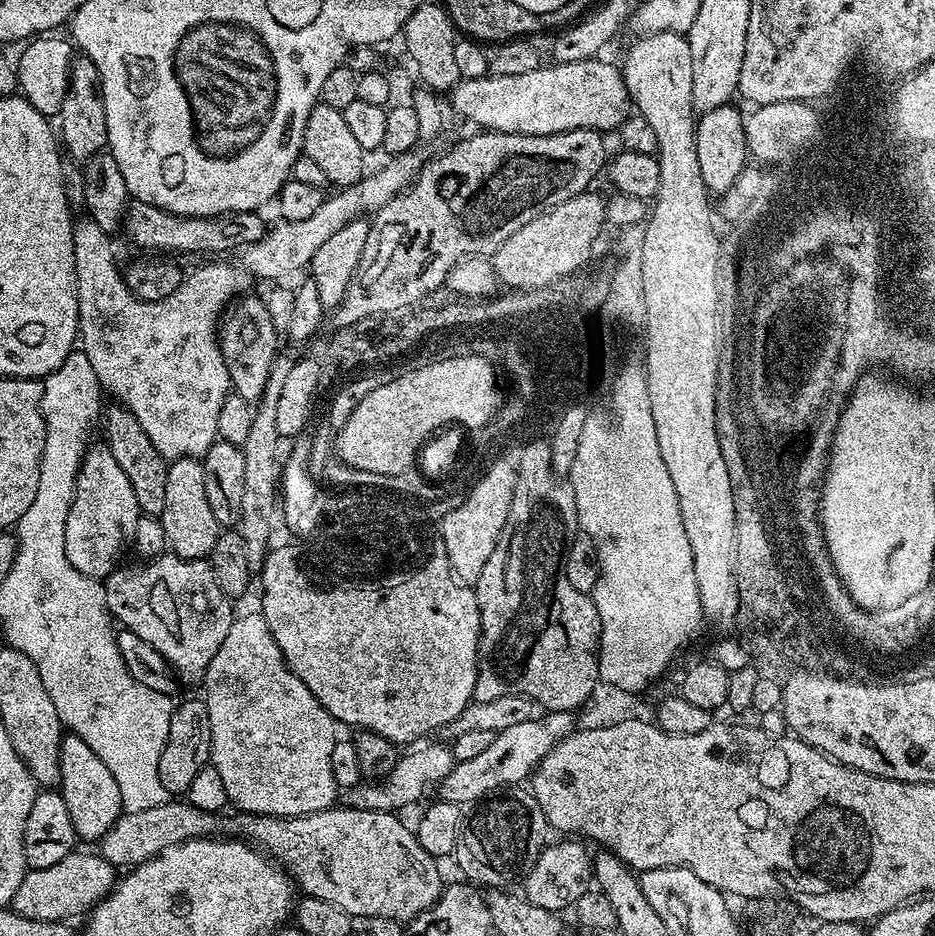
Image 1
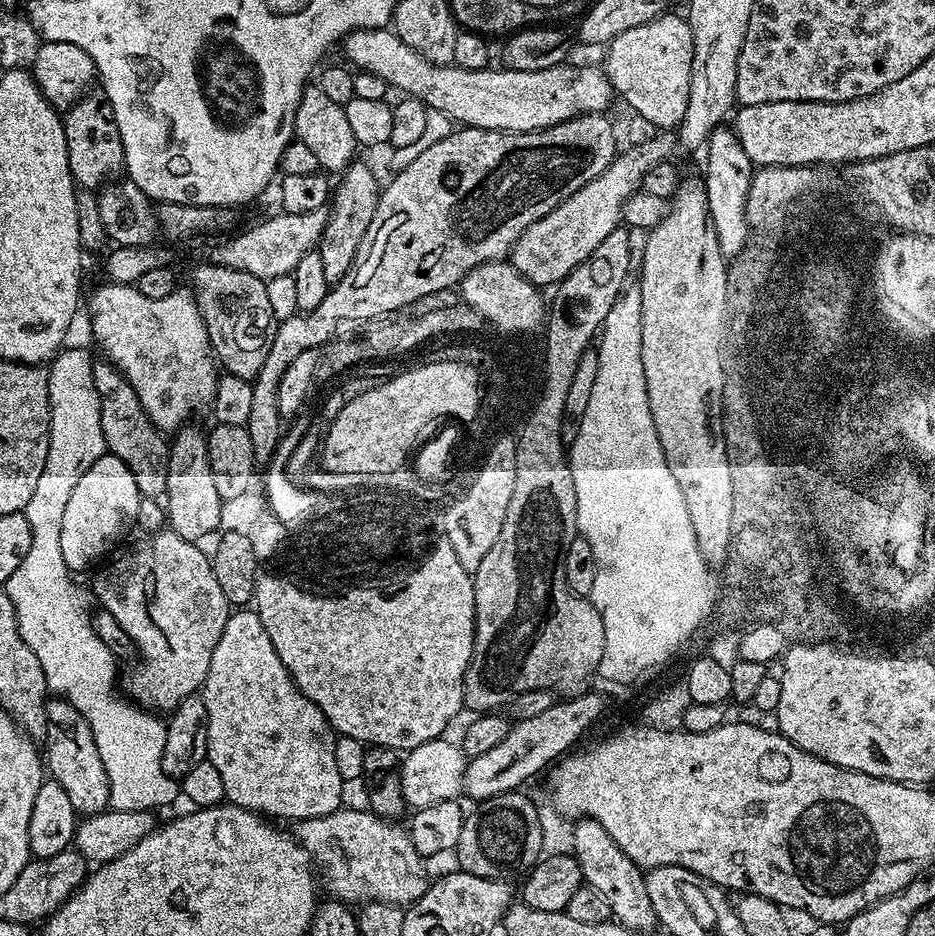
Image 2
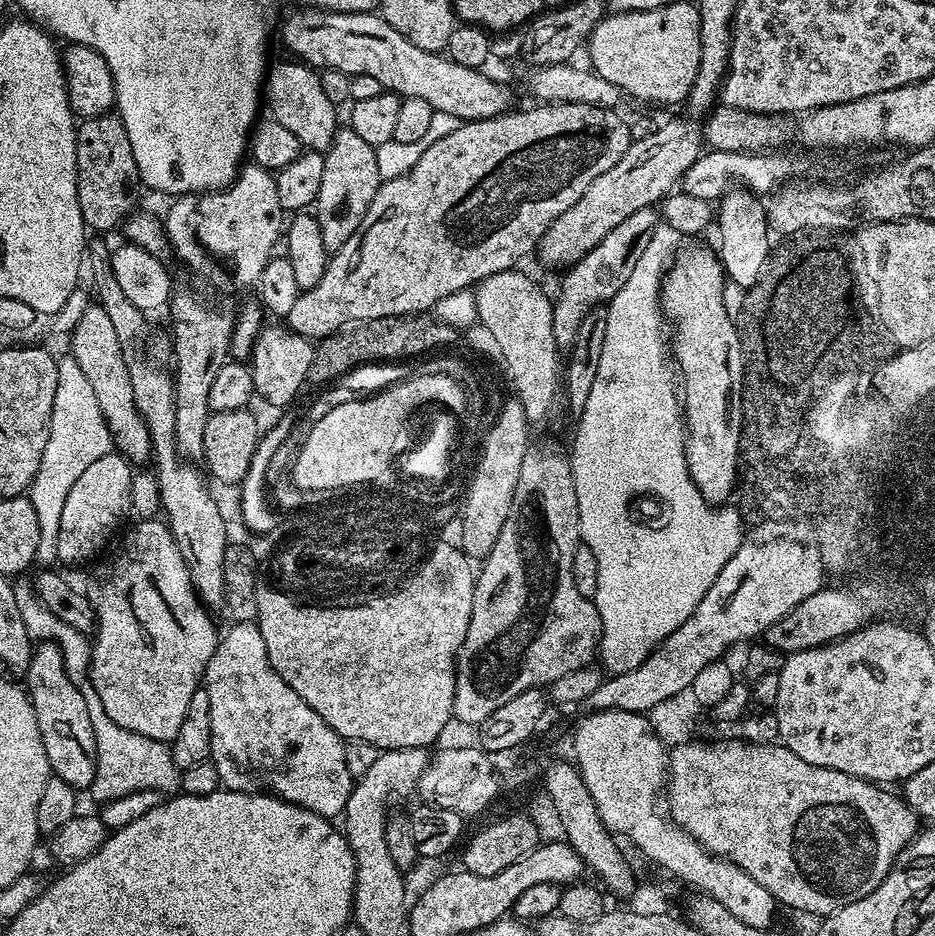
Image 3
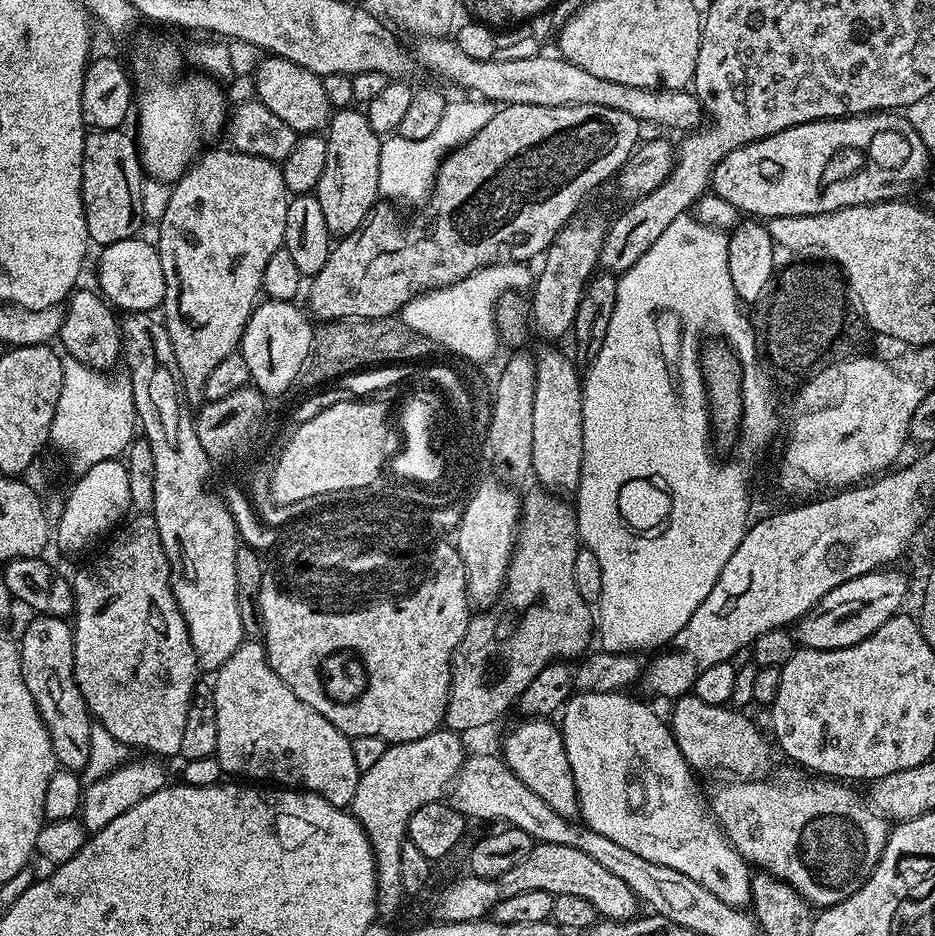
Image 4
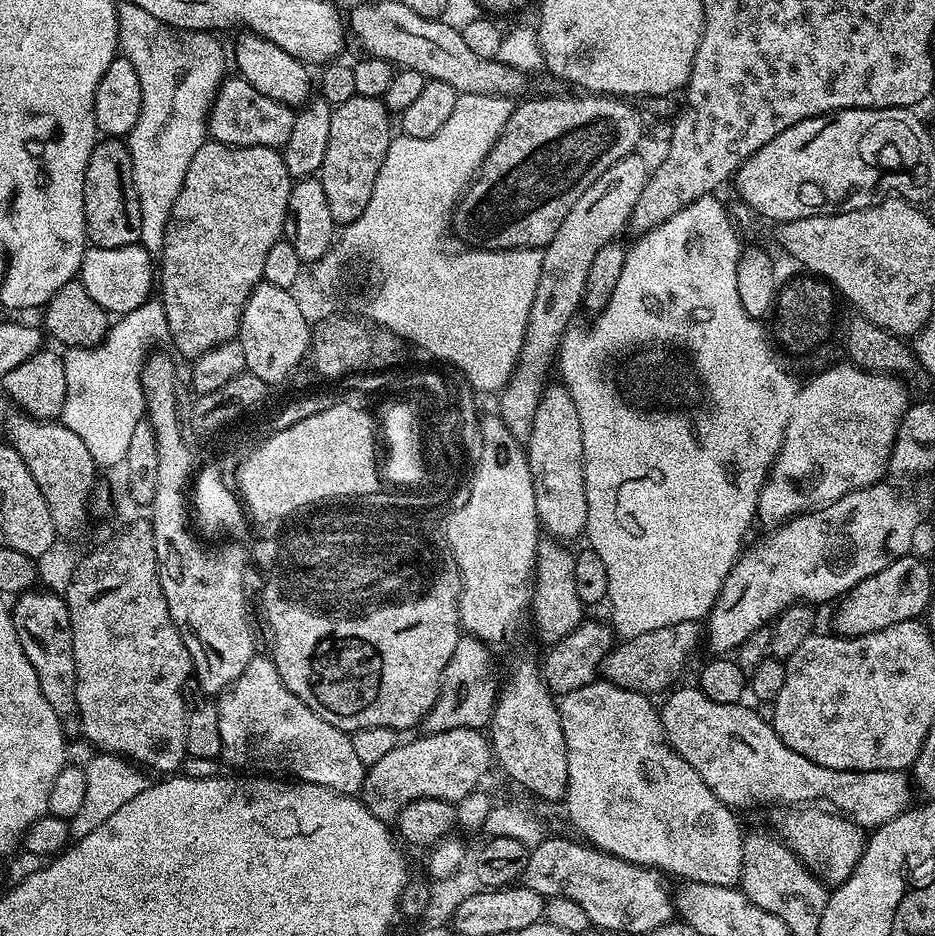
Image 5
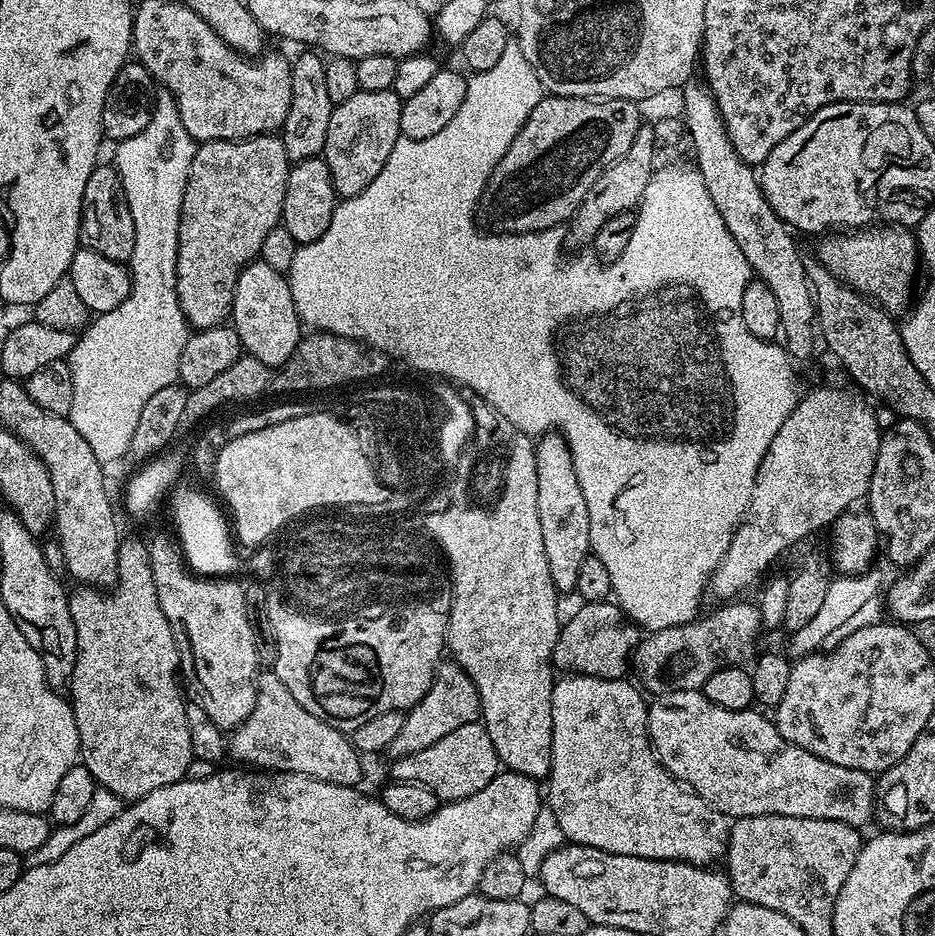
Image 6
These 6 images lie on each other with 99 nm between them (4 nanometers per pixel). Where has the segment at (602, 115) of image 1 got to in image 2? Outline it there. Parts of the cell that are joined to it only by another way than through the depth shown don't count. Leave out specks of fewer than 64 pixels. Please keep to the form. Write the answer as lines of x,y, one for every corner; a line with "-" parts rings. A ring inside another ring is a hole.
363,28
351,32
344,37
343,48
349,65
357,64
357,69
378,74
378,78
388,83
389,89
396,91
397,88
405,97
420,100
457,125
470,128
485,128
495,132
536,132
540,128
553,128
558,122
566,122
575,116
587,116
590,112
607,113
608,103
614,100
612,84
601,69
599,72
596,68
579,68
576,64
570,64
571,62
533,72
519,72
506,67
501,67
500,72
492,72
491,67
462,70
455,66
430,63
425,56
401,42
395,31
388,28

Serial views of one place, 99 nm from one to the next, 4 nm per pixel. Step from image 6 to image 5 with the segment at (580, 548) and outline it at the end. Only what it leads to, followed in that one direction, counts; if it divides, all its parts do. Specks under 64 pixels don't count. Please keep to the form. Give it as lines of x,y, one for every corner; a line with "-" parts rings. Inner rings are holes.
567,388
543,389
540,405
534,414
534,426
526,441
530,478
534,482
534,498
536,499
536,516
540,527
549,537
561,542
572,542
585,535
586,532
586,482
584,481
584,443
582,442
582,422
578,414
578,406
574,406
574,398

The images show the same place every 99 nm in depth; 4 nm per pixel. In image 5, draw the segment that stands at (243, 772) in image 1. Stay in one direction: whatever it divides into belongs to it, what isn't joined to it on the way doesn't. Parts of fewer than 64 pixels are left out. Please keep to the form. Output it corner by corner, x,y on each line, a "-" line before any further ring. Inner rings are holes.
253,655
246,670
242,670
231,688
219,697
216,709
218,731
222,734
220,756
232,767
229,769
247,770
252,774
275,774
302,784
317,784
342,796
356,796
363,789
366,769
362,762
358,762
351,735
338,730
338,726
330,726
326,718
318,718
318,714
314,714
314,710
310,710
302,698
290,694
271,655

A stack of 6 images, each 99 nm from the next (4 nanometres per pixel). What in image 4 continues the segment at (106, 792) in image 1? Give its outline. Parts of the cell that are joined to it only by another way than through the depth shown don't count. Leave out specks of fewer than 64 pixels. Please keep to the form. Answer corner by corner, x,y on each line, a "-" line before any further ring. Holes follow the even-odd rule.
37,615
18,636
20,673
34,698
38,714
50,734
57,765
64,770
83,770
90,758
90,734
94,717
88,711
74,674
73,629
67,619

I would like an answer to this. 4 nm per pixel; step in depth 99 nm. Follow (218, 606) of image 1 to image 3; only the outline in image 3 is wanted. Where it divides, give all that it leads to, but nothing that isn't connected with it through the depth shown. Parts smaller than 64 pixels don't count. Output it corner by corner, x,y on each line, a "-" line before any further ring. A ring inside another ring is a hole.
155,518
141,519
134,524
136,525
125,534
124,541
121,542
120,549
116,552
116,557
109,564
104,564
97,570
96,577
92,580
92,585
86,588
93,610
96,612
90,682
102,702
102,710
106,710
106,714
110,714
110,718
118,726
122,726
134,734
142,734
146,738
171,742
182,726
182,718
186,718
186,710
190,710
190,698
194,698
194,694
201,687
204,671
216,649
218,631
216,632
215,622
208,617
210,615
209,609
201,604
200,597
196,595
196,590
193,588
192,579
190,578
190,570
174,542
172,532
169,530
167,523
163,519

